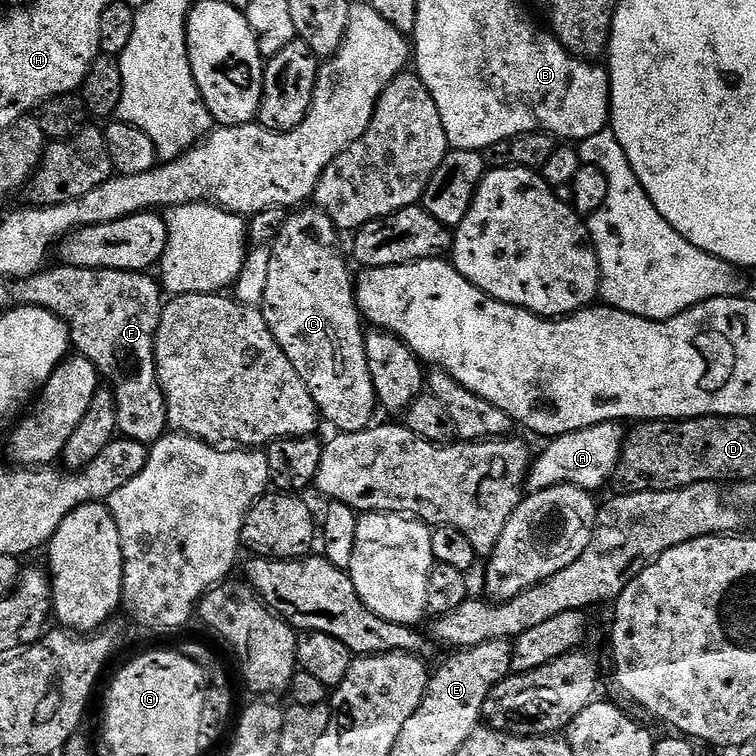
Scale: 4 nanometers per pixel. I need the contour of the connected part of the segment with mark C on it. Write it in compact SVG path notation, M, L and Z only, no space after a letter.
M315 206L308 207L289 215L271 245L272 257L268 263L262 311L278 346L282 346L294 370L298 370L302 382L306 382L321 417L327 423L329 420L337 433L360 432L373 423L372 415L378 412L376 391L370 378L364 345L366 332L360 329L362 317L356 306L354 282L351 274L348 274L349 261L346 256L344 261L340 244L336 241L337 229L333 228L332 219L326 213Z

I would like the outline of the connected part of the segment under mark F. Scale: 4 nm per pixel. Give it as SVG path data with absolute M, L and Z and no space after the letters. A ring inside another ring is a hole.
M48 266L23 278L13 279L16 281L12 284L11 303L53 312L68 327L71 347L79 355L85 356L110 385L110 391L116 398L116 426L119 435L149 446L155 444L169 431L168 407L156 373L156 331L166 303L161 285L153 277L152 281L148 272L123 272L114 268L55 267Z

